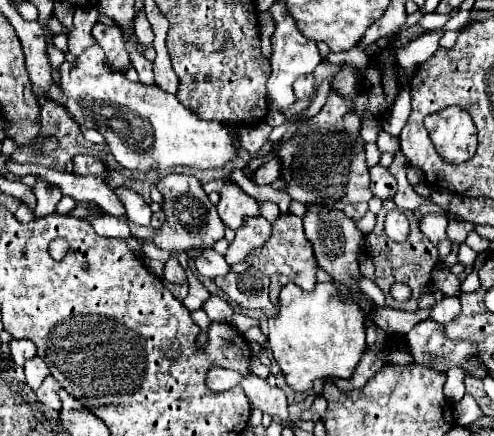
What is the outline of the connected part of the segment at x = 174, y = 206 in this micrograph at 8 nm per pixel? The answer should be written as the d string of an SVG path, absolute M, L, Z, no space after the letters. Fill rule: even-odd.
M168 174L158 182L160 194L164 194L164 212L166 212L166 222L160 230L154 230L147 226L140 226L130 221L132 236L144 238L148 242L154 242L162 250L192 250L196 246L212 248L218 240L224 238L224 222L220 220L216 206L208 200L208 194L204 192L200 180L190 174ZM180 206L180 210L178 210Z

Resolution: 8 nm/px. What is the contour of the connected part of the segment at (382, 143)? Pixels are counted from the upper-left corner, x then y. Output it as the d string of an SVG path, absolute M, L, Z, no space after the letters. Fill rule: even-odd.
M384 130L378 132L378 140L376 140L376 144L378 144L378 148L380 148L382 152L390 152L390 154L394 154L394 152L400 150L396 138L392 138L392 136L390 136L388 132L384 132Z

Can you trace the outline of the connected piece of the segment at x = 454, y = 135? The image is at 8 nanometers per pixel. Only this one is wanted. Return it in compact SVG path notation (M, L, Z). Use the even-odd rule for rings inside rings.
M448 106L426 116L426 130L434 140L438 154L452 164L460 164L476 152L476 126L458 106Z

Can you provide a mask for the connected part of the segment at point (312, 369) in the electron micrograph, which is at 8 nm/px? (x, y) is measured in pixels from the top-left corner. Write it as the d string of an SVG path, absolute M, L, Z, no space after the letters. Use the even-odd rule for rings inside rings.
M288 282L280 290L280 312L268 320L268 348L278 362L292 390L312 388L316 378L352 378L362 354L366 352L366 330L360 304L344 300L334 282L318 282L312 292Z

